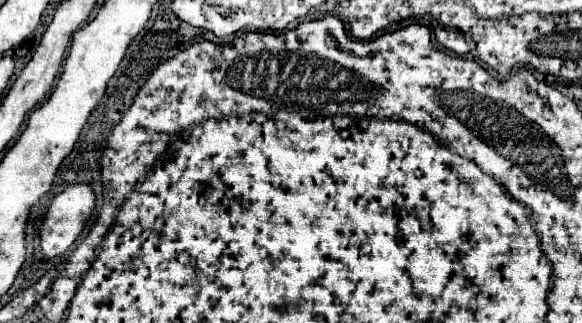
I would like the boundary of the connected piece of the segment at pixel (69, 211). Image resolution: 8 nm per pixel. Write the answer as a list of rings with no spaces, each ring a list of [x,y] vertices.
[[[73,184],[55,196],[55,200],[51,202],[47,216],[43,220],[43,226],[41,226],[41,250],[47,258],[55,258],[55,256],[67,252],[69,246],[81,236],[87,220],[91,218],[93,210],[95,210],[95,200],[97,198],[95,198],[91,184]]]

